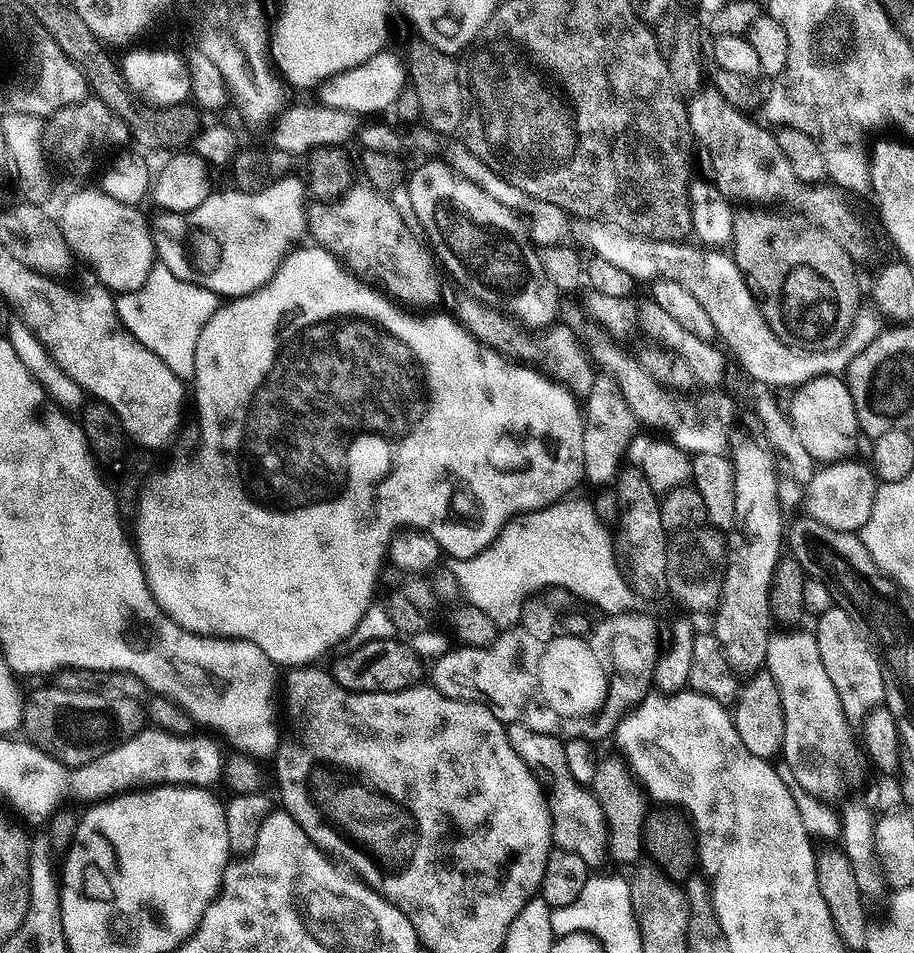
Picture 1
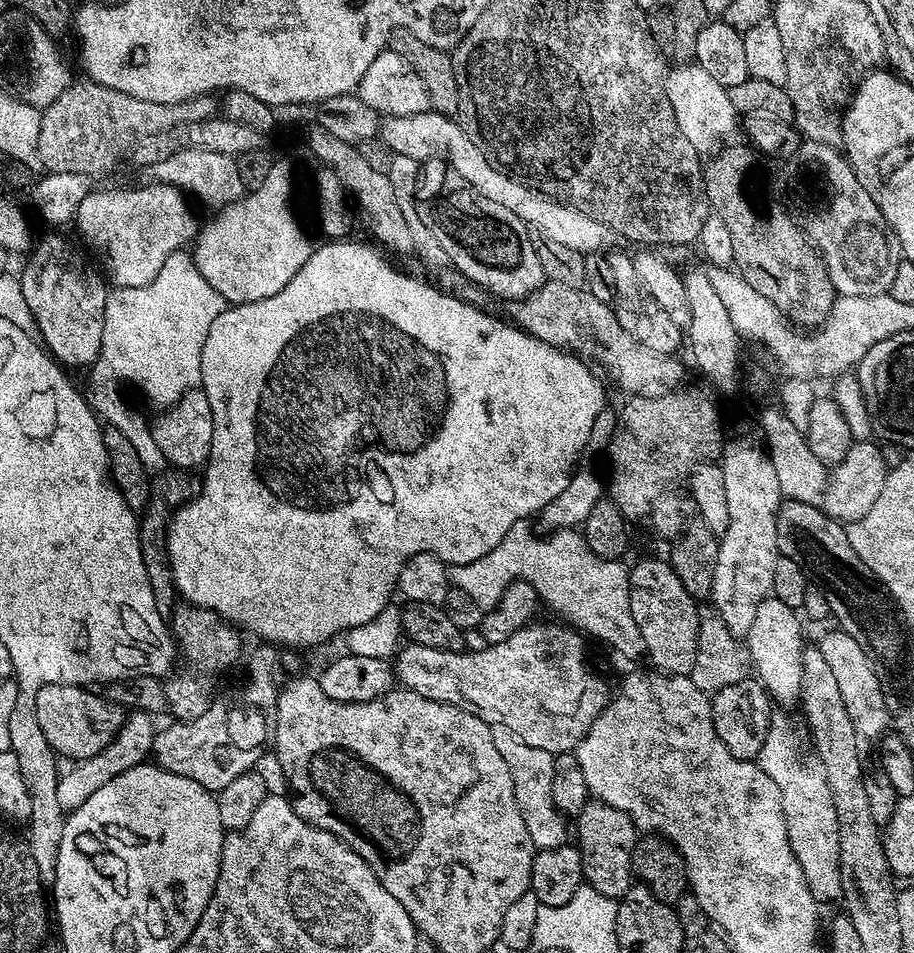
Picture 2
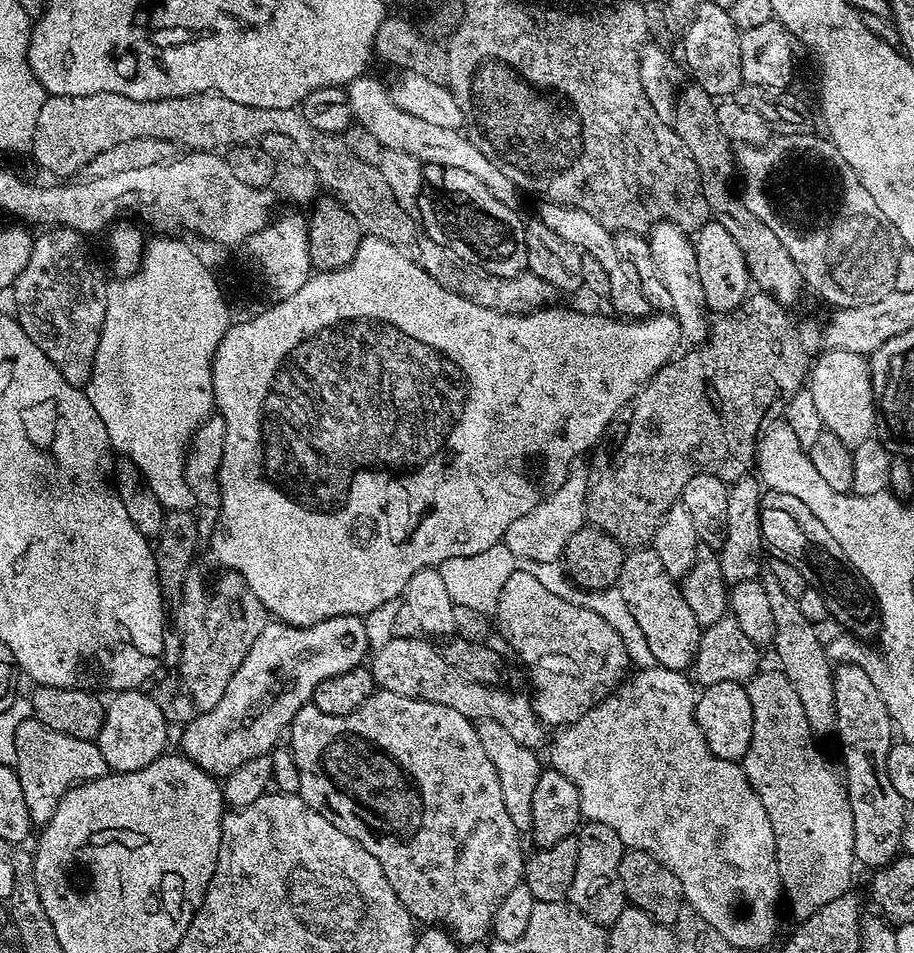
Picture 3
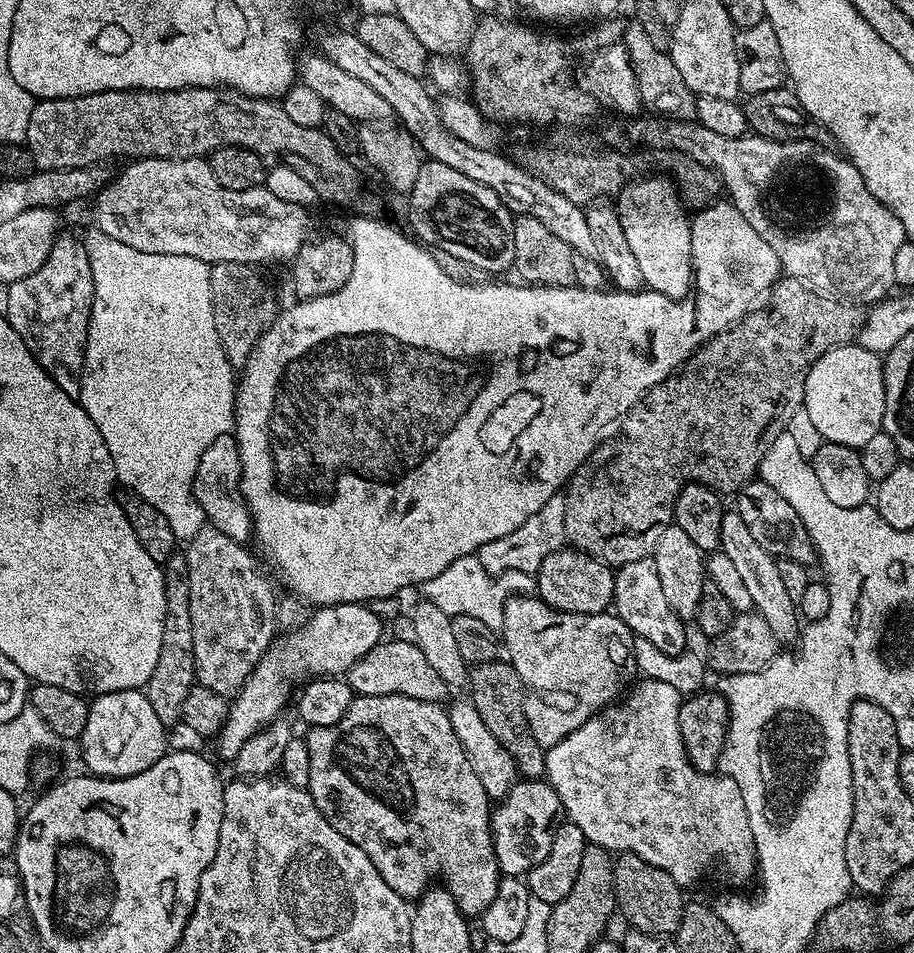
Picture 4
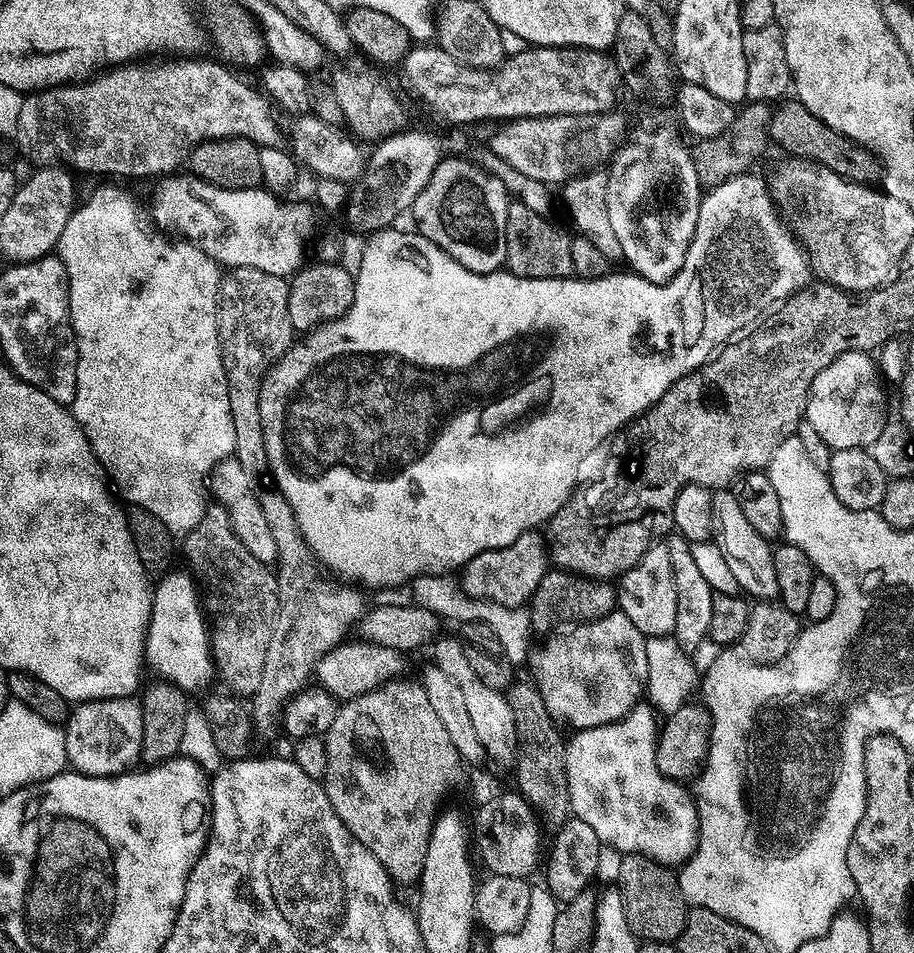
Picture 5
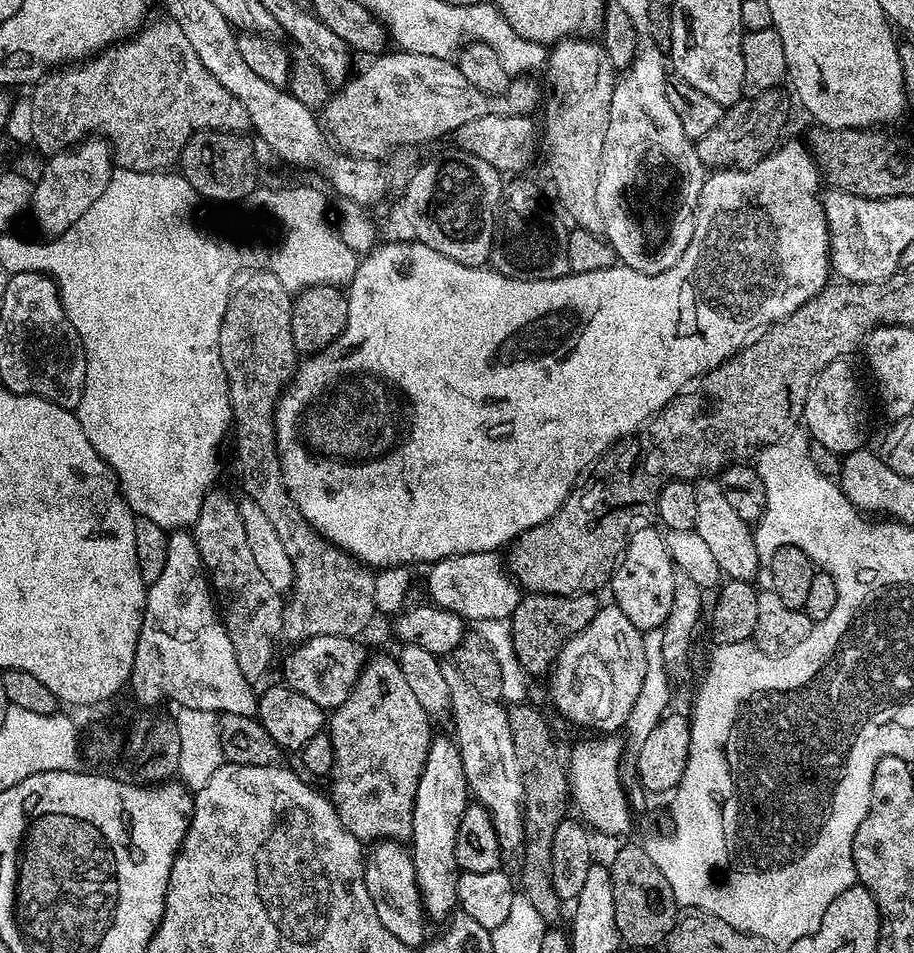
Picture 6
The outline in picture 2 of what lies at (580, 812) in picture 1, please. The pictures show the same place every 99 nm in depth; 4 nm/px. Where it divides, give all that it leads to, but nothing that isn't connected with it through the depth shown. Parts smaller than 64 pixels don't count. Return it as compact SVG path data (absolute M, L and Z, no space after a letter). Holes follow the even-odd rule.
M493 724L492 733L494 746L498 746L498 754L502 754L502 758L506 758L506 766L510 766L514 782L514 798L522 810L533 844L537 849L557 848L562 842L563 836L560 835L564 832L565 817L552 799L553 753L528 746L526 742L516 737L515 732L511 732L501 724Z

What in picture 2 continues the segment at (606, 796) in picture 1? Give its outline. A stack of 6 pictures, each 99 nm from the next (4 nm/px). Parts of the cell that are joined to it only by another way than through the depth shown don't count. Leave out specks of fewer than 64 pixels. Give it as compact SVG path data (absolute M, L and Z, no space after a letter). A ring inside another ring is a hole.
M599 802L593 803L591 808L592 813L589 814L588 820L581 822L578 832L584 879L604 895L622 898L634 883L632 851L638 839L637 826L625 812L620 812L617 808L609 808Z

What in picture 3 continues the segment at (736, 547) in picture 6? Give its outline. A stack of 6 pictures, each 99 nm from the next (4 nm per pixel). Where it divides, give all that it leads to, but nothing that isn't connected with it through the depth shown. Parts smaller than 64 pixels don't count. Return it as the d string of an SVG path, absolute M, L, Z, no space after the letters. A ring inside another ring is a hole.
M771 575L762 580L764 590L770 598L770 614L774 614L774 634L771 647L776 648L776 656L780 659L779 671L794 686L794 694L798 694L798 702L802 702L804 722L807 731L817 737L832 736L836 731L836 703L834 702L833 665L826 653L826 644L818 633L817 625L811 624L798 610L795 600L791 600L783 592L781 586Z

